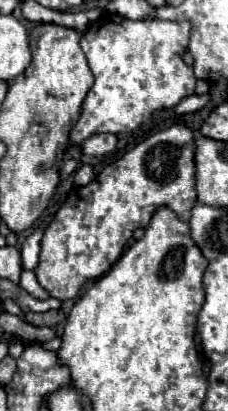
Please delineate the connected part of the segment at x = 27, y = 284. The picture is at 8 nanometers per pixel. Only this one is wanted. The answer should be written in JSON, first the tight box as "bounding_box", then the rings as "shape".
{"bounding_box":[19,270,49,300],"shape":[[[25,270],[25,272],[21,274],[21,282],[19,282],[19,284],[21,284],[23,290],[27,290],[27,292],[29,292],[33,298],[37,298],[37,300],[47,300],[47,298],[49,298],[49,292],[39,286],[39,282],[37,282],[37,278],[35,278],[33,272],[27,272],[27,270]]]}

